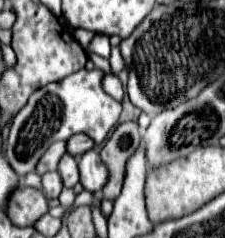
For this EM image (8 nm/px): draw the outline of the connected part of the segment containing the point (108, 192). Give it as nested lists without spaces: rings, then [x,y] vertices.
[[[121,123],[101,147],[101,159],[109,169],[109,181],[105,183],[101,191],[103,199],[113,201],[119,197],[125,163],[133,155],[133,151],[139,147],[139,143],[141,143],[141,135],[139,135],[137,123]]]

